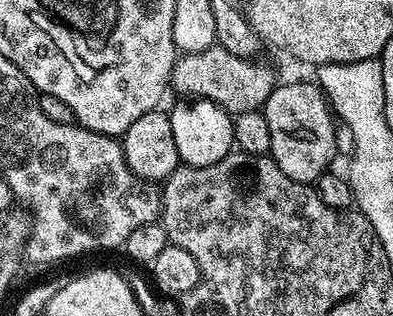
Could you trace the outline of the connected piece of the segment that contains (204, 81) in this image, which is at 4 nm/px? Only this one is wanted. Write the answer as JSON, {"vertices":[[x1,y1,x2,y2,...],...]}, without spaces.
{"vertices":[[215,44,203,52,180,55,173,65,169,84,172,93,186,94,184,97,189,100,204,100,216,106,224,106,230,115,261,110,271,96,275,79,267,67,257,64,248,58,233,56]]}

